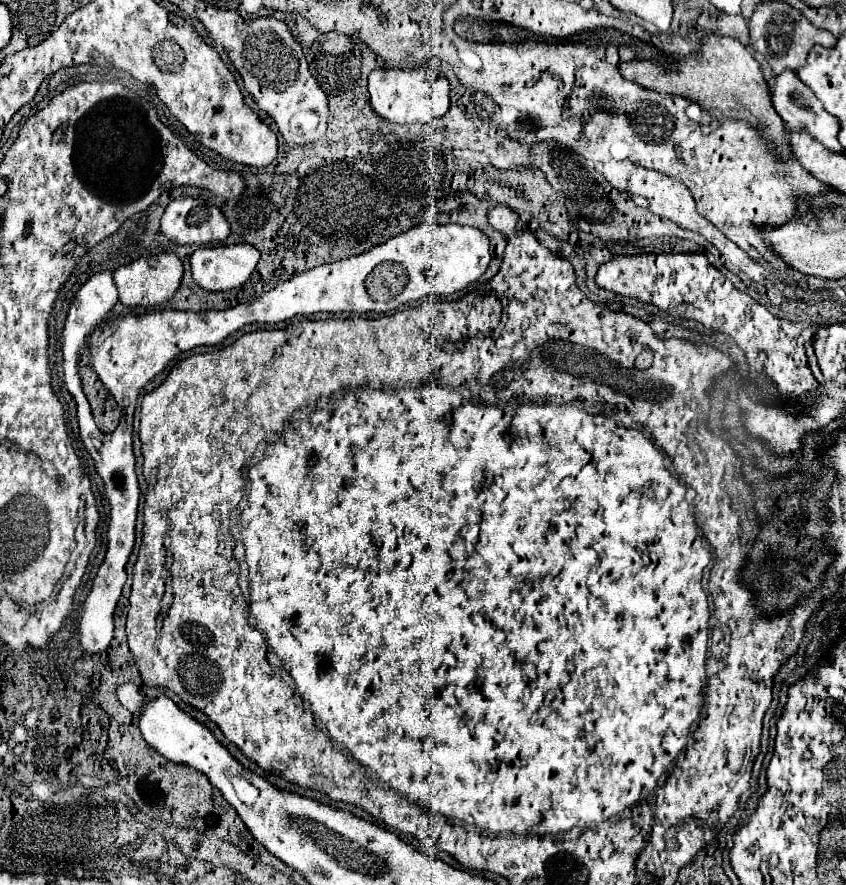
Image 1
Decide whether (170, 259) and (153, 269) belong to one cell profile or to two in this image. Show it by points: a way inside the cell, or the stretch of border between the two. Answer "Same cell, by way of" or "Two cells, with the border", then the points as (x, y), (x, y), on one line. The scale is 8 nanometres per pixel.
Same cell, by way of (167, 273)

